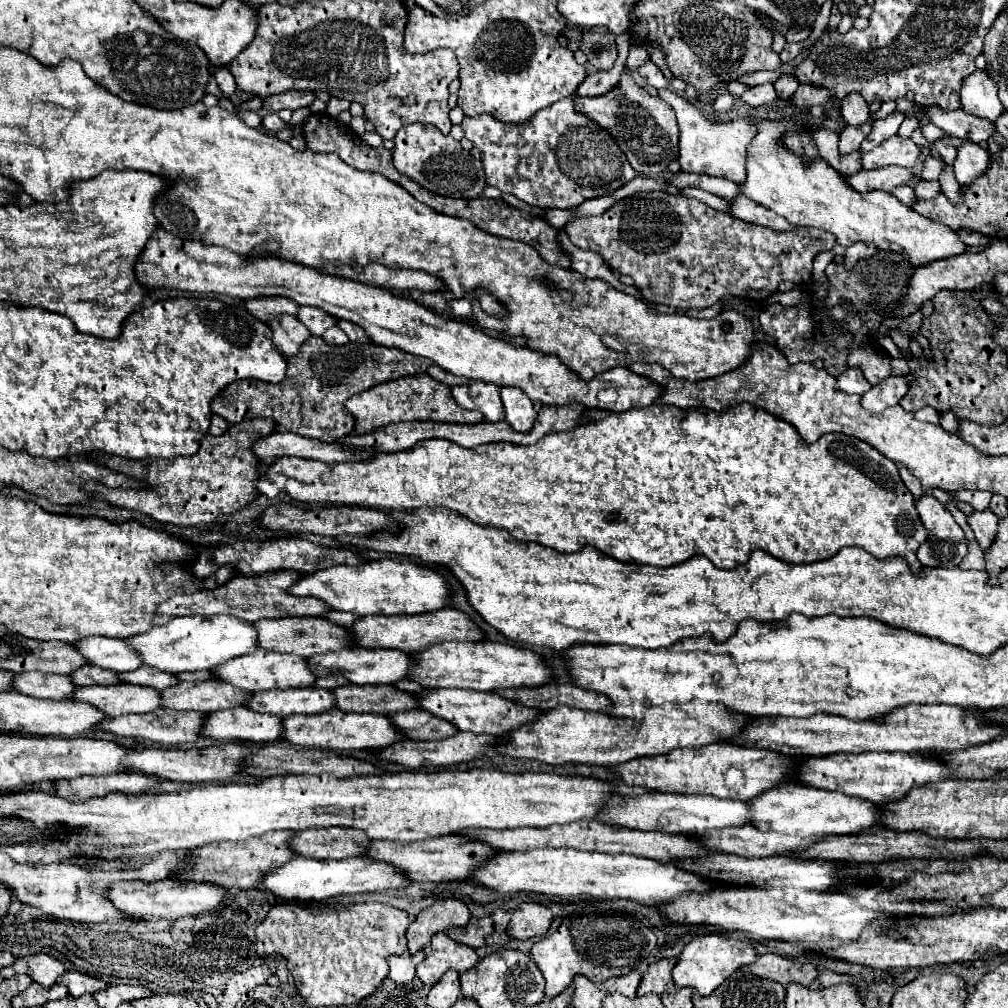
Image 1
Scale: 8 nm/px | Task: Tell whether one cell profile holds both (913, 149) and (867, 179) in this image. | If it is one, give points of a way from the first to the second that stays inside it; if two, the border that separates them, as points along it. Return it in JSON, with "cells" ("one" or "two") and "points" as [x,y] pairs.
{"cells":"two","points":[[862,169],[874,170],[877,168],[884,167],[905,167],[911,169]]}

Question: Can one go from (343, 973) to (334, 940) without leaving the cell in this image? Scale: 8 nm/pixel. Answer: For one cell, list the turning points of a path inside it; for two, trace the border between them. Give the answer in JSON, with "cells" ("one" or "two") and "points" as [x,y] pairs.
{"cells":"one","points":[[329,965]]}

